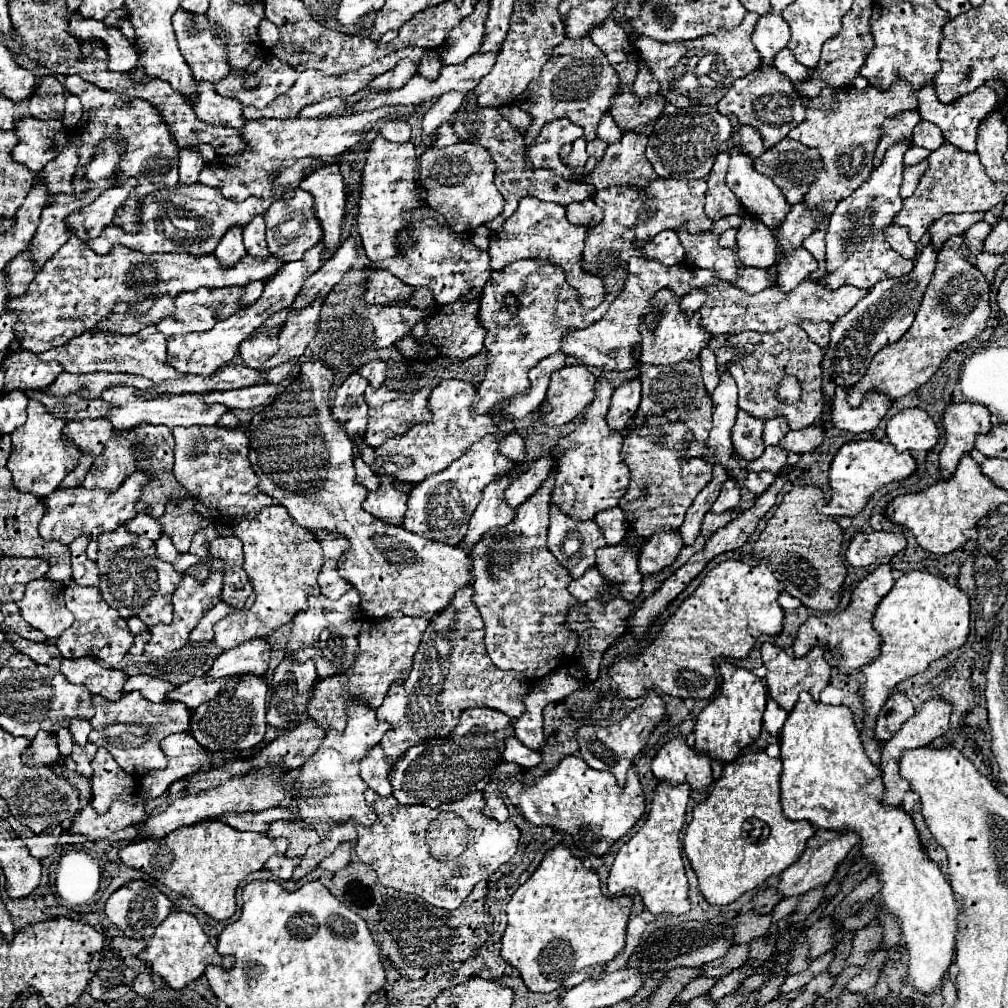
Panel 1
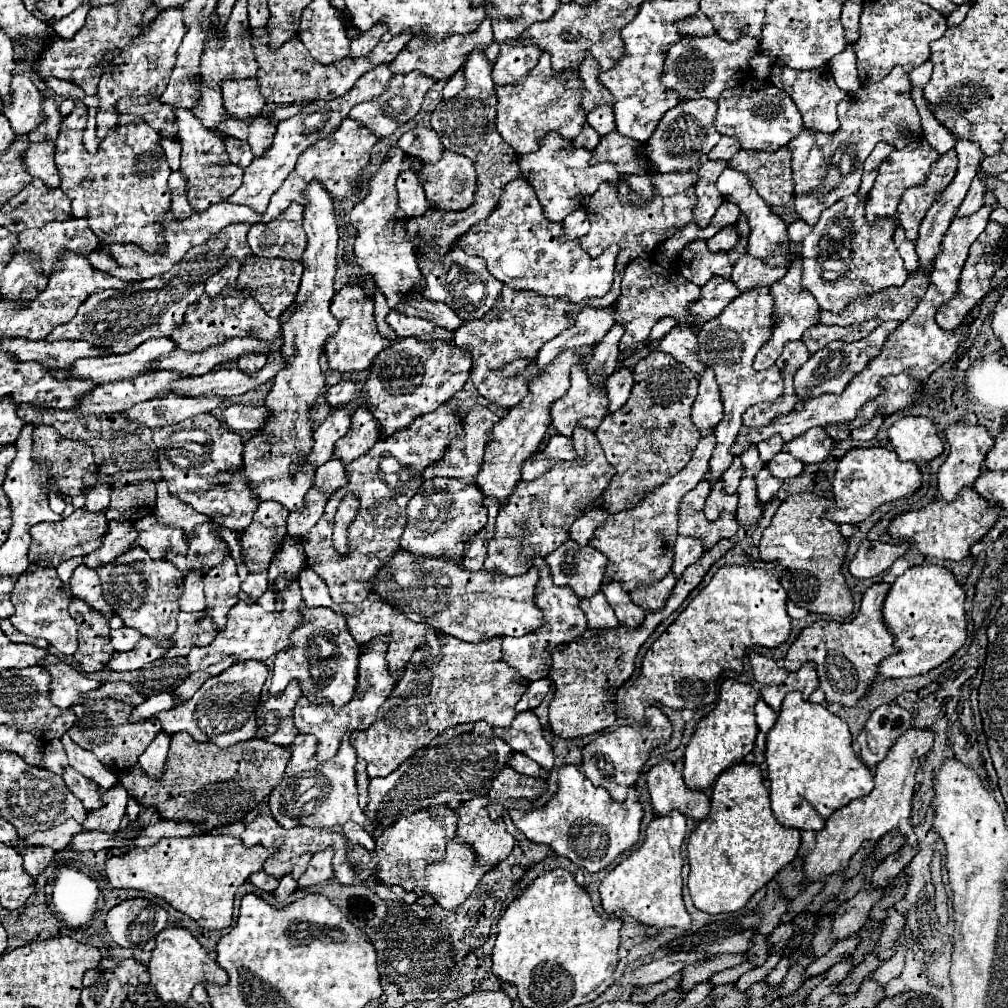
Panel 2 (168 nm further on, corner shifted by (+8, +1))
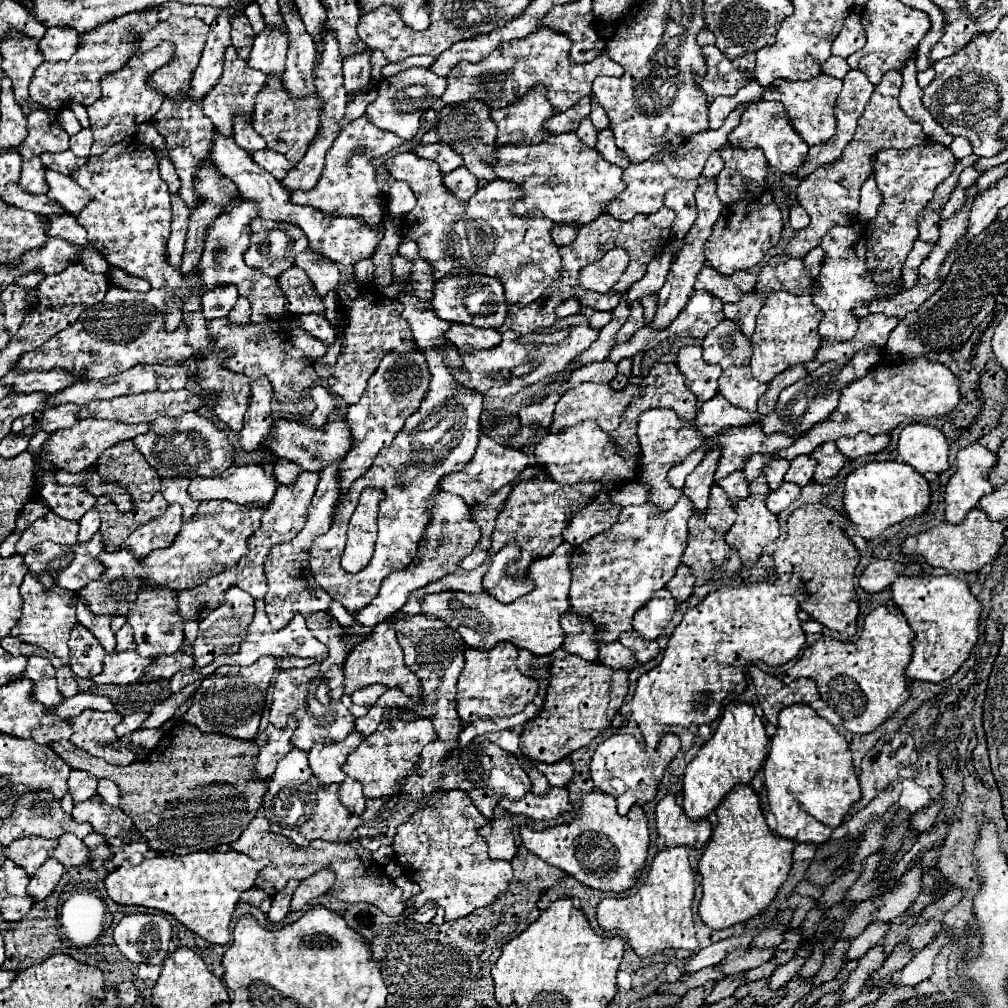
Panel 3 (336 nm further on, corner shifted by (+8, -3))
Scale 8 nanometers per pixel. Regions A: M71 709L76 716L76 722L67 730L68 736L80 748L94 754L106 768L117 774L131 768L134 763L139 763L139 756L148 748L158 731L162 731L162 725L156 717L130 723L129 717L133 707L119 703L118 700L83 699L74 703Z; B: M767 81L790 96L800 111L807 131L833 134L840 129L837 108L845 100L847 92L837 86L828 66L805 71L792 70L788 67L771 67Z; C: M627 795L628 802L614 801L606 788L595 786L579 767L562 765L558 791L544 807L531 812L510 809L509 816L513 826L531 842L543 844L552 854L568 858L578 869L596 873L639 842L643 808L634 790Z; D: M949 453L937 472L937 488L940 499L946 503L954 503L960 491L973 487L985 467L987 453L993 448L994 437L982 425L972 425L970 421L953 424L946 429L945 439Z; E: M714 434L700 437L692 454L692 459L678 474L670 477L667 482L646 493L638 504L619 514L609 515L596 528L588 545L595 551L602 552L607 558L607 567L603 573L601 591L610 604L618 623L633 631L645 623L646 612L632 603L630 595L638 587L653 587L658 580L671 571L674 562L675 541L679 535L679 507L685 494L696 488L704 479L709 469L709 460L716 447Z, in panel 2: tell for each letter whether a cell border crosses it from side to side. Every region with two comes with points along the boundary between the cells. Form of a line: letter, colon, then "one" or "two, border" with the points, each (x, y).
A: one
B: one
C: one
D: one
E: two, border (602, 586), (608, 582), (616, 582), (630, 594)

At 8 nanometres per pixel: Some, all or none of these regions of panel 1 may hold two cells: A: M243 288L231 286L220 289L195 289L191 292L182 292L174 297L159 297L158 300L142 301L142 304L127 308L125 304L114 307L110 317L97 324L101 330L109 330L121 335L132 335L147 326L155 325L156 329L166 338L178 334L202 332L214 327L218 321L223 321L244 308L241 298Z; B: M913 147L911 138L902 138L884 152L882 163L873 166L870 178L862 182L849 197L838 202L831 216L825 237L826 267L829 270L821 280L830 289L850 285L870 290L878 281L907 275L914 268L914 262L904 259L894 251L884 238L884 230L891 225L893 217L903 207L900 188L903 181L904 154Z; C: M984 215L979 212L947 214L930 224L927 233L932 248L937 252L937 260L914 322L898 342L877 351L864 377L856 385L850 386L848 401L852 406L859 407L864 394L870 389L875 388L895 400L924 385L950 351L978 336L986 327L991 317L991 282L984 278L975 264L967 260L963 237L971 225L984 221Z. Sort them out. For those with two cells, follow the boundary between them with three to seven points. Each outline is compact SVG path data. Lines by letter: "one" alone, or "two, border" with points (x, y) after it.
A: two, border (175, 298), (174, 309), (155, 326)
B: one
C: two, border (962, 234), (952, 236), (939, 248), (939, 252)

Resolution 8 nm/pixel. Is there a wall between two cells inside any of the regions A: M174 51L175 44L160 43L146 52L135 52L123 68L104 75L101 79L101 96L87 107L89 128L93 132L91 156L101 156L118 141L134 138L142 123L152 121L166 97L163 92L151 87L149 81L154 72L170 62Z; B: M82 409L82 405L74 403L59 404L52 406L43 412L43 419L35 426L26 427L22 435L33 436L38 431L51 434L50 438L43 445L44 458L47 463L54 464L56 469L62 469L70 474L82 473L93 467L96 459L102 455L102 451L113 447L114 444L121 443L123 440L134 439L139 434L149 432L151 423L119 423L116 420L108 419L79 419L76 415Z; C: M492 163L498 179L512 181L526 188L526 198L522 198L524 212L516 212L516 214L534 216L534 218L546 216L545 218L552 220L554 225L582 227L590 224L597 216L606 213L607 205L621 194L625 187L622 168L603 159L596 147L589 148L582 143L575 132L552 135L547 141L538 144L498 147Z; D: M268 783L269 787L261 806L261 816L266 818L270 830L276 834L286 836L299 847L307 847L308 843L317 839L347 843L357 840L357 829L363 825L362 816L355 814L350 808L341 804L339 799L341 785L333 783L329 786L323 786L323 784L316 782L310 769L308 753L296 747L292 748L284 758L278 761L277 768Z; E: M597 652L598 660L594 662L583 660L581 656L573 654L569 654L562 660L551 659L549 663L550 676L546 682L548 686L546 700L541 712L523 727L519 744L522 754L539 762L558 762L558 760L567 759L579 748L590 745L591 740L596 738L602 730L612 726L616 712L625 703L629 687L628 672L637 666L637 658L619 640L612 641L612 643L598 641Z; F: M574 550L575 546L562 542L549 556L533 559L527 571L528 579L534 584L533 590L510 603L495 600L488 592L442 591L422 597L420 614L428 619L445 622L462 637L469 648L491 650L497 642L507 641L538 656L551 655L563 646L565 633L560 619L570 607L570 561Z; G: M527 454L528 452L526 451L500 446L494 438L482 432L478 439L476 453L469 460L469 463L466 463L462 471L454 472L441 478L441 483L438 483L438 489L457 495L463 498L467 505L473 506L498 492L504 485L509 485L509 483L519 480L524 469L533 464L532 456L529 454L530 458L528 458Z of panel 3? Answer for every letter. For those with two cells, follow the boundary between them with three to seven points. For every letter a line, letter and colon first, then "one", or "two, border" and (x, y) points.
A: one
B: two, border (79, 419), (71, 426), (58, 429), (51, 434)
C: one
D: one
E: two, border (598, 660), (611, 667), (626, 667), (629, 669)
F: one
G: one

